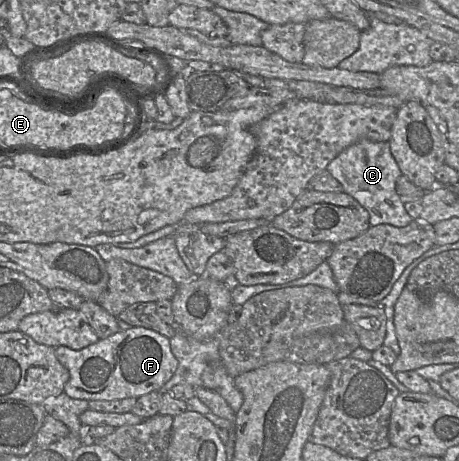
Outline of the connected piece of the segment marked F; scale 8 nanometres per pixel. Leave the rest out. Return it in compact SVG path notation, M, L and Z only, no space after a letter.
M139 326L120 330L80 350L58 346L55 353L70 374L64 392L71 398L87 401L138 398L152 391L161 391L178 367L170 339L157 331Z

